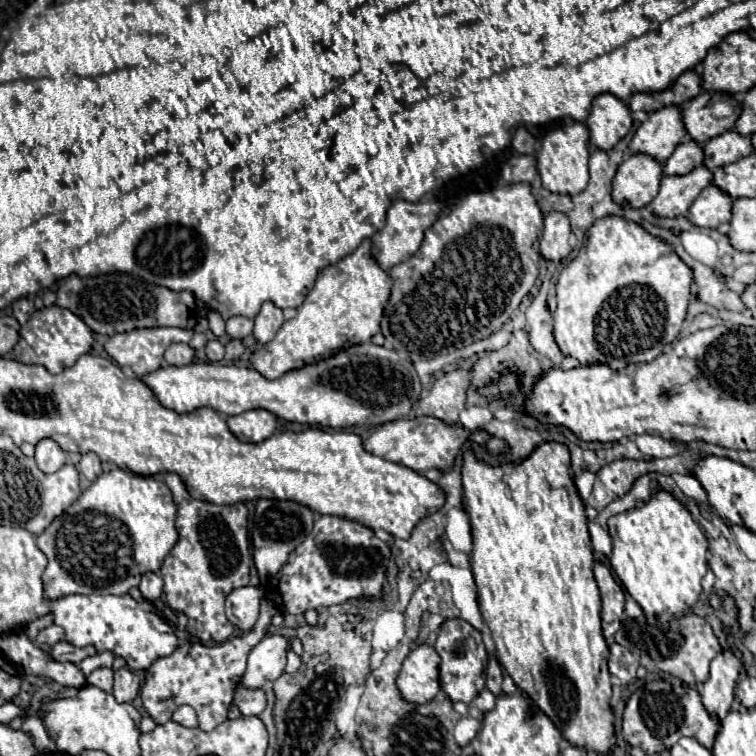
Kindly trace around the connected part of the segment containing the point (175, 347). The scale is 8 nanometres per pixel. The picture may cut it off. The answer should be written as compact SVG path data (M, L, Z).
M171 343L165 351L165 361L169 365L189 365L195 357L195 351L187 343Z

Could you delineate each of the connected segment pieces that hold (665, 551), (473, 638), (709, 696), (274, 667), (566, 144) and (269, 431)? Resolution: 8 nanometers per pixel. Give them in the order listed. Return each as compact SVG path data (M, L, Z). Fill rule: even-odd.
M665 491L643 507L625 511L609 519L613 539L611 567L627 593L645 613L687 613L701 595L701 579L707 573L707 537L693 521L691 513Z
M459 617L447 619L441 623L439 635L437 635L437 641L433 643L433 647L441 657L441 663L439 663L441 689L447 693L447 697L453 703L455 701L471 703L471 699L475 699L475 695L485 689L485 683L479 683L479 679L483 679L483 675L485 675L485 667L487 667L489 659L487 659L487 651L485 651L481 633L471 623L459 619Z
M721 651L711 661L711 675L703 685L703 707L715 719L723 719L733 703L733 689L739 677L741 661L731 651Z
M265 635L259 645L253 647L247 661L247 671L241 685L249 689L261 689L267 681L275 681L283 669L289 651L289 639L283 635Z
M565 121L561 127L551 129L541 139L541 149L537 151L537 171L541 175L541 185L551 193L577 195L587 187L589 181L589 129L577 121Z
M251 409L227 419L229 429L239 441L259 443L273 435L277 417L267 409Z

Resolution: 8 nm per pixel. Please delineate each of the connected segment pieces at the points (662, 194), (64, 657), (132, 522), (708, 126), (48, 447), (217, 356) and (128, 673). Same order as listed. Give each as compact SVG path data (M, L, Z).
M705 165L693 169L693 173L681 177L665 175L661 179L661 189L651 201L651 211L655 217L677 217L685 215L689 205L697 199L697 193L709 185L711 171Z
M59 641L55 647L53 647L53 651L51 651L51 659L53 661L71 661L71 663L75 663L75 665L79 665L85 657L91 657L91 655L97 655L97 649L93 647L93 645L89 645L89 647L73 647L73 645L69 645L67 641Z
M123 469L101 473L65 515L37 535L37 547L49 559L41 575L45 599L53 601L71 593L127 595L129 577L139 579L149 571L159 571L165 555L177 543L175 513L165 481Z
M701 93L693 101L687 101L681 107L685 133L689 135L689 139L693 139L699 145L703 145L705 141L731 129L737 119L737 115L735 115L735 117L727 117L725 121L715 121L715 117L711 115L711 109L709 109L709 99L711 99L711 95Z
M41 439L35 445L35 461L43 473L55 473L65 465L67 455L53 439Z
M213 337L213 339L207 343L207 359L209 359L209 361L213 361L213 363L223 361L223 353L225 353L223 343L221 343L219 339L215 339L215 337Z
M121 667L115 671L115 685L113 685L113 697L119 703L129 703L139 695L139 683L141 679L127 667Z

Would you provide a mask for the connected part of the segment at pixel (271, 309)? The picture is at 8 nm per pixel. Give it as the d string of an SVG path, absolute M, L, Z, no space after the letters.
M265 301L255 317L255 329L253 329L255 339L259 343L269 343L275 337L277 329L283 325L283 321L285 321L283 311L275 303Z

